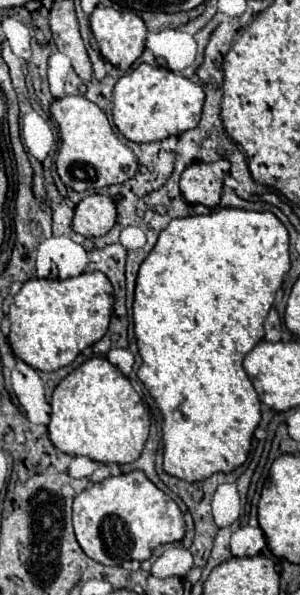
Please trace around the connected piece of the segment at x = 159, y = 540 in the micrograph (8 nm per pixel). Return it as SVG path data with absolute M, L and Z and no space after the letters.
M144 472L110 476L74 498L74 532L80 548L104 566L120 566L128 560L144 562L162 544L184 538L184 518L178 504L158 490Z

